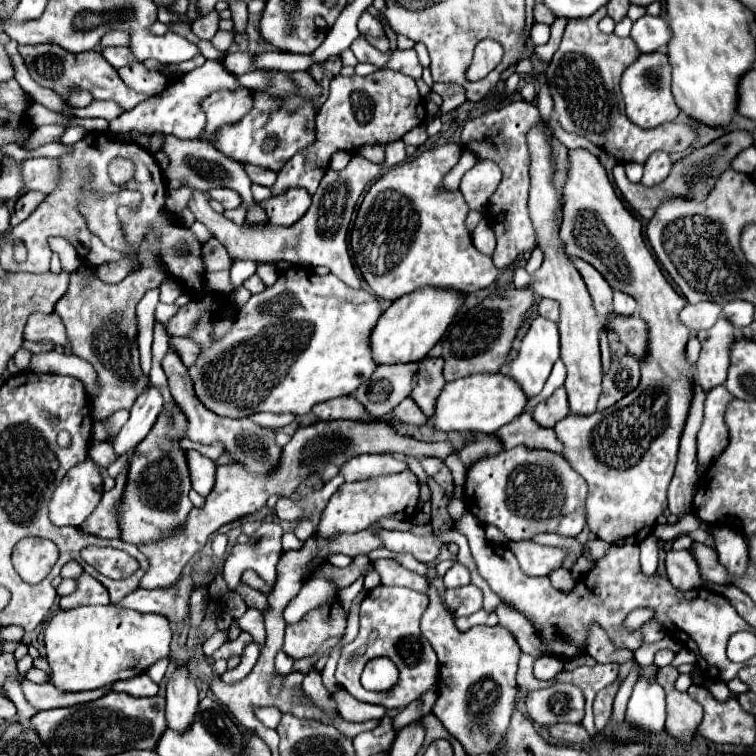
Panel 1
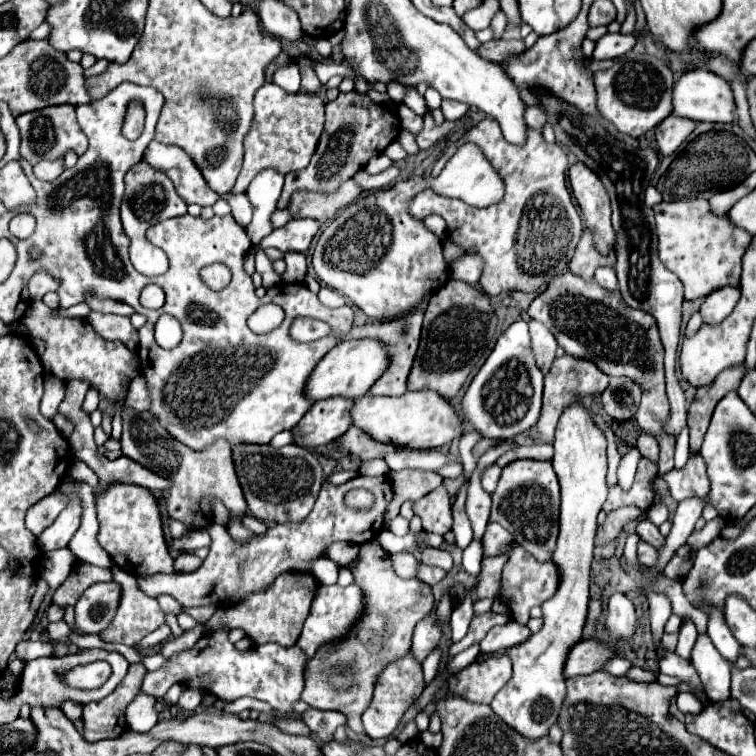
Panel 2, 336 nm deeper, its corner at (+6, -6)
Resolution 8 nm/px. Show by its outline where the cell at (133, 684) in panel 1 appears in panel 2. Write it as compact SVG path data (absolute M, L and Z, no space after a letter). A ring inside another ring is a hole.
M139 692L137 698L127 706L127 724L131 730L135 732L149 732L157 720L159 720L159 714L155 710L155 702L157 698L145 694L145 692Z

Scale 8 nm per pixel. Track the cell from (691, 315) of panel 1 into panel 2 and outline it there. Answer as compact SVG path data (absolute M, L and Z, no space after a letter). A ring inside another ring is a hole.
M725 286L721 290L715 290L713 294L709 294L701 302L699 314L701 314L705 324L717 326L717 324L723 322L723 318L727 318L731 314L731 310L735 308L737 300L739 300L739 288Z

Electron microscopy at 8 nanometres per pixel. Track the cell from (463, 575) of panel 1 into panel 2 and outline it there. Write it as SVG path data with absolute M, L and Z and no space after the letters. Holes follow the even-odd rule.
M419 566L419 580L423 580L425 584L437 584L437 582L441 582L443 578L447 576L447 572L445 570L441 570L441 568L431 568L431 566Z

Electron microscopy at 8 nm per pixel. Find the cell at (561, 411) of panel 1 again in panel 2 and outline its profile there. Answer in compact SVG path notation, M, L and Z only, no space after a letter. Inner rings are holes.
M569 354L557 358L551 366L551 370L545 374L545 390L543 390L543 408L541 408L541 416L539 422L535 426L531 426L529 430L517 434L513 438L513 442L517 446L529 446L529 444L551 444L553 442L553 432L557 426L557 420L563 412L565 406L569 406L575 398L583 398L587 394L599 394L605 390L605 386L609 384L609 376L603 376L601 370L597 370L591 362L585 362L581 358L573 358Z

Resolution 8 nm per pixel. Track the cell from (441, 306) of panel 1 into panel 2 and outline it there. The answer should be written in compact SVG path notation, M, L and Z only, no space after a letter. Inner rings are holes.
M373 338L345 340L345 342L339 342L317 364L317 368L309 376L309 384L307 384L305 392L315 402L325 400L325 398L331 398L331 396L361 398L383 376L383 372L387 368L389 368L389 354L387 354L387 348L381 344L381 340L373 340Z

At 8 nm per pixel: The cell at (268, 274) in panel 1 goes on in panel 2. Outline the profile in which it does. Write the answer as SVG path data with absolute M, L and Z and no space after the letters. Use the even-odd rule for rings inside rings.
M291 218L281 230L273 230L257 245L263 248L279 248L283 252L305 252L319 230L319 222L313 218Z

